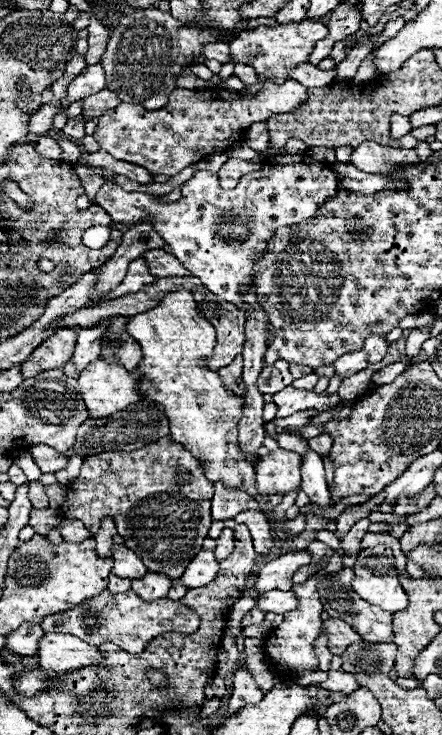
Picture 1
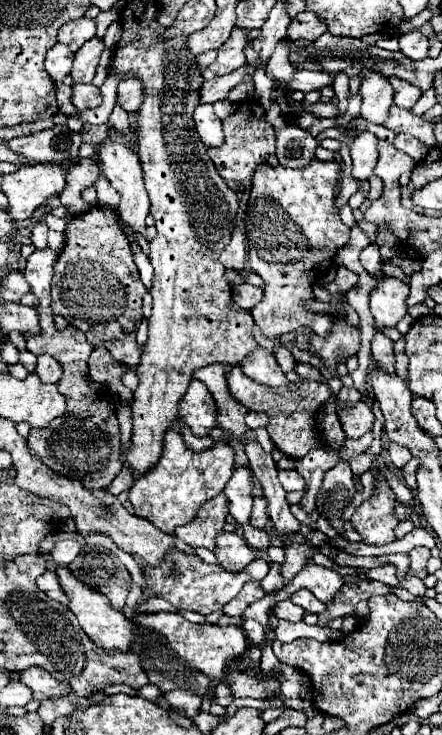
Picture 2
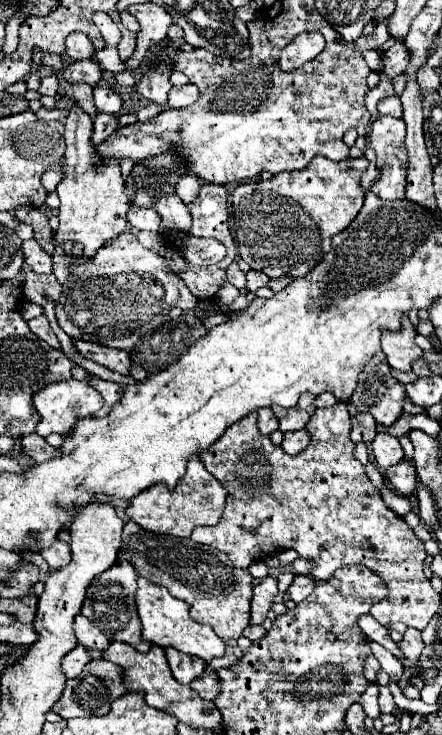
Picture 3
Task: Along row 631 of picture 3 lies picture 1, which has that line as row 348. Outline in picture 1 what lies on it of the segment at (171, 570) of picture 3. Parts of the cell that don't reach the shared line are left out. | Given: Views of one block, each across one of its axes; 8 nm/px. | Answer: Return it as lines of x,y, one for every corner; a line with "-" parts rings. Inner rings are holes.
204,298
198,302
198,310
204,314
204,318
216,328
216,348
212,356
202,358
206,368
218,370
228,366
234,356
242,354
246,334
246,314
236,308
234,304
228,304
222,298

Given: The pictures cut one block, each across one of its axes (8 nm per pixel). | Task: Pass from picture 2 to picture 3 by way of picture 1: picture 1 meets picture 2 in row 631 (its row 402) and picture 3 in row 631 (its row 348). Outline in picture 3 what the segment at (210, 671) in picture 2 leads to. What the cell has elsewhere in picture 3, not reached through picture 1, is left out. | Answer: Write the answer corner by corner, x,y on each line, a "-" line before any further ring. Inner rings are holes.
138,578
138,594
136,594
136,606
142,620
142,638
146,642
152,642
162,648
176,648
184,654
198,656
204,662
210,662
212,658
224,656
224,642
212,632
212,628
204,624
196,624
190,618
190,606
184,600
174,598
164,586
156,586
148,580

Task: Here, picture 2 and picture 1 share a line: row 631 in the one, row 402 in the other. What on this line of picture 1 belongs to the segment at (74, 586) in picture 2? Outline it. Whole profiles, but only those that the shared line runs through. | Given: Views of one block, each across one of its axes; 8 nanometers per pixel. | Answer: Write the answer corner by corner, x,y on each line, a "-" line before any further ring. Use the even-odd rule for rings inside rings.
96,360
80,372
78,384
90,418
106,418
138,402
140,394
134,382
138,376
138,370
128,372
104,360

